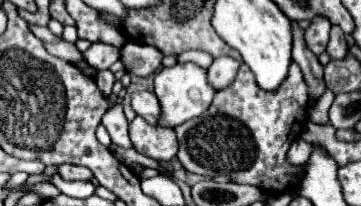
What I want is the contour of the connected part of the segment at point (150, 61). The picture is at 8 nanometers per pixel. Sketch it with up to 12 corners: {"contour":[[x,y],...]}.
{"contour":[[126,43],[120,59],[128,71],[148,77],[162,65],[150,45]]}

